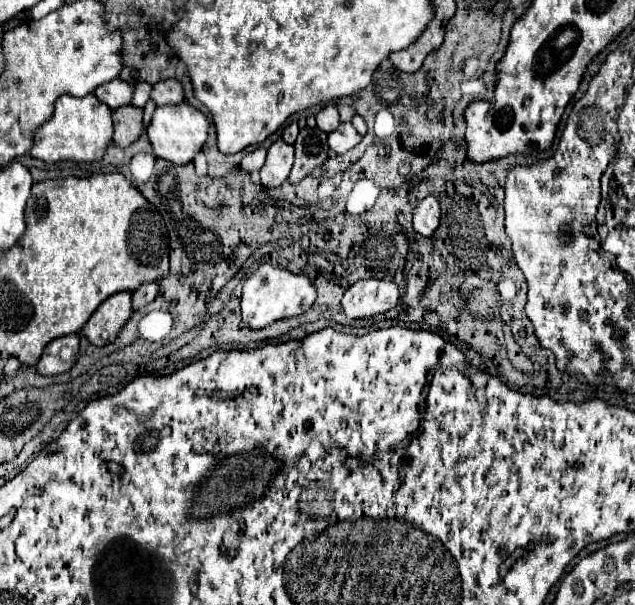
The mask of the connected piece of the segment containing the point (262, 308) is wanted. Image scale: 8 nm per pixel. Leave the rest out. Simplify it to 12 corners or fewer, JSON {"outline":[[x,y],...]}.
{"outline":[[262,264],[244,282],[242,320],[260,330],[304,314],[316,288]]}

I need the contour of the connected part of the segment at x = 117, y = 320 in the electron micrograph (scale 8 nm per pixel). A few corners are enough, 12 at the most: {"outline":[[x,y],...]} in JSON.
{"outline":[[132,294],[110,296],[84,324],[94,346],[108,346],[132,316]]}

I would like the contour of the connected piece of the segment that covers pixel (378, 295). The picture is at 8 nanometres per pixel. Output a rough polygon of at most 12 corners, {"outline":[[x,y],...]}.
{"outline":[[370,278],[352,284],[342,310],[368,318],[400,304],[394,282]]}

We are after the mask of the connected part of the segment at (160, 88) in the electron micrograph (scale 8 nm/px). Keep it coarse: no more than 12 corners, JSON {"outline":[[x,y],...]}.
{"outline":[[176,78],[154,86],[152,100],[182,104],[184,86]]}

